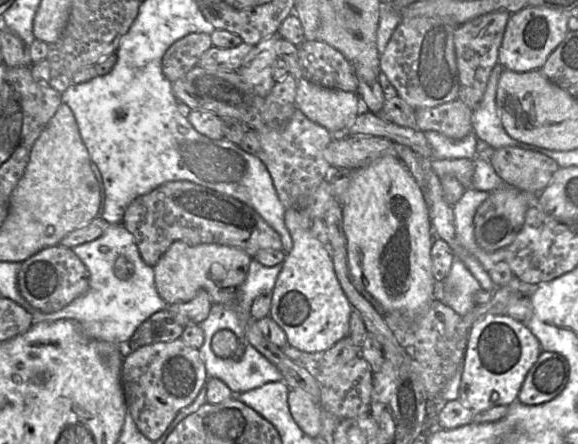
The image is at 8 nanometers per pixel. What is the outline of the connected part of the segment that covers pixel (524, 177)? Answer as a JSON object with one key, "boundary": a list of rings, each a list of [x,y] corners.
{"boundary":[[[512,146],[495,149],[490,163],[507,186],[535,195],[559,169],[556,161],[544,154]]]}

